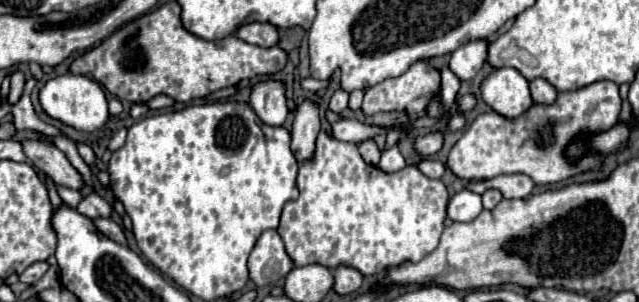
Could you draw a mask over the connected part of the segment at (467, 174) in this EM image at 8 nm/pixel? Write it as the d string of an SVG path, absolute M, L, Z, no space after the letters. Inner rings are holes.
M600 80L572 92L560 92L558 100L550 106L534 104L526 114L516 120L508 120L496 112L480 114L466 134L456 142L448 156L448 168L452 174L464 180L486 180L500 174L528 174L536 184L552 184L574 176L584 170L600 168L602 158L588 154L576 164L564 158L564 146L580 132L598 132L614 126L620 114L618 84Z

